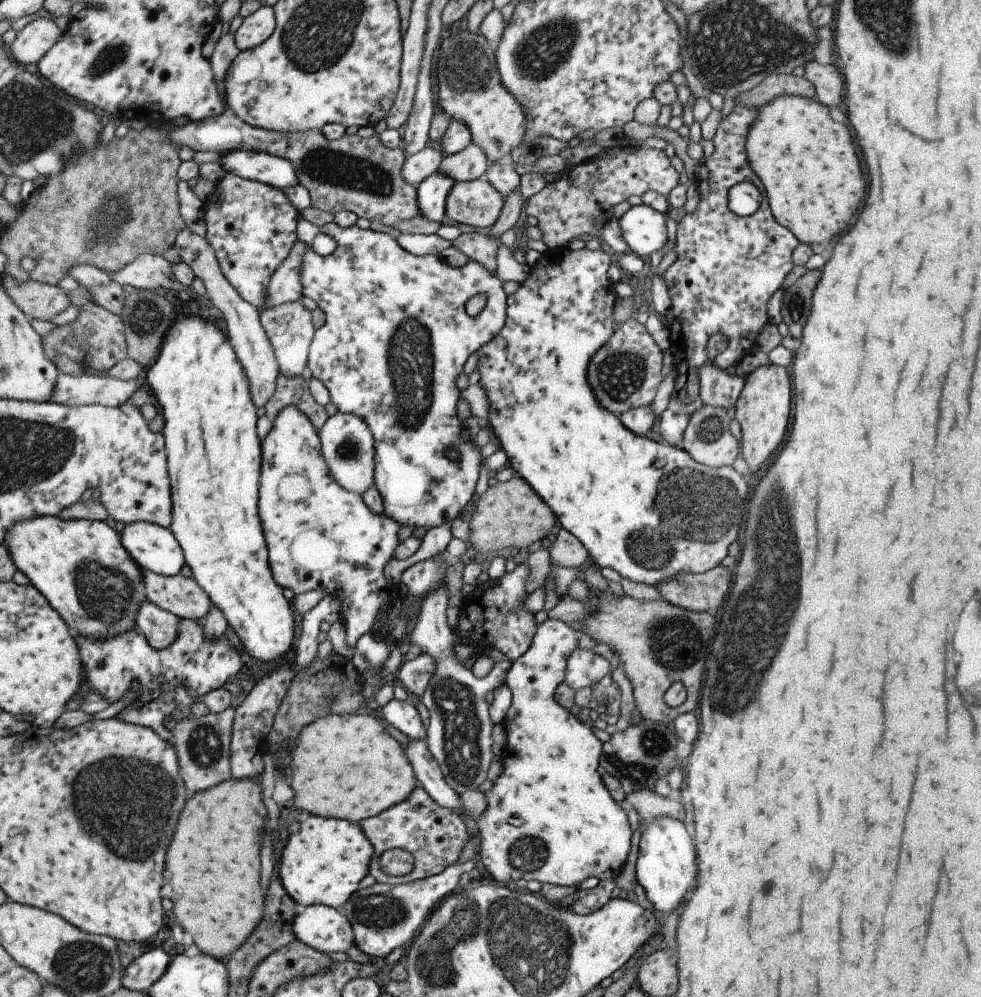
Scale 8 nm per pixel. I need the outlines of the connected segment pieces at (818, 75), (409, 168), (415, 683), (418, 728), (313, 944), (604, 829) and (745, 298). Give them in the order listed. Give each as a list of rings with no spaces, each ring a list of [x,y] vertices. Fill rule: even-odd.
[[[811,59],[804,64],[802,76],[812,84],[815,100],[823,103],[828,109],[841,100],[843,84],[833,64],[819,64]]]
[[[426,146],[413,155],[405,154],[400,170],[401,178],[417,188],[420,182],[436,172],[440,160],[439,151]]]
[[[421,653],[413,660],[401,662],[392,681],[405,686],[413,696],[421,698],[434,668],[435,659],[431,655]]]
[[[393,697],[379,710],[382,718],[397,728],[408,739],[423,739],[424,734],[416,708],[410,701],[400,701]]]
[[[311,905],[300,908],[294,916],[294,920],[291,919],[290,931],[292,935],[294,934],[295,939],[326,955],[344,956],[345,949],[350,944],[354,945],[350,922],[340,914],[337,908],[325,905]]]
[[[546,618],[540,626],[536,626],[527,650],[521,656],[510,661],[509,668],[502,680],[502,684],[511,693],[511,704],[501,720],[506,738],[503,751],[499,758],[502,764],[502,772],[492,780],[491,788],[483,793],[486,806],[479,817],[476,818],[479,837],[477,838],[478,854],[475,859],[478,865],[478,874],[484,874],[491,878],[493,880],[492,882],[501,886],[514,884],[519,878],[523,878],[526,881],[537,881],[539,884],[549,882],[559,886],[574,886],[576,888],[579,887],[579,884],[583,880],[587,880],[590,876],[595,876],[598,880],[613,879],[620,872],[629,852],[631,830],[629,830],[627,824],[626,812],[609,796],[607,790],[604,789],[604,784],[600,777],[598,762],[599,755],[602,752],[602,742],[591,733],[590,729],[582,725],[579,716],[571,714],[571,712],[564,709],[558,702],[555,702],[554,699],[555,689],[564,679],[567,657],[574,651],[579,636],[579,632],[571,629],[568,623]]]
[[[734,105],[727,118],[718,124],[711,141],[714,146],[712,154],[699,160],[700,168],[695,175],[695,183],[700,196],[695,212],[686,213],[677,223],[674,248],[675,261],[665,270],[662,280],[665,283],[669,297],[668,306],[668,339],[669,350],[676,363],[677,378],[669,397],[666,409],[659,418],[659,432],[672,446],[679,447],[684,426],[692,412],[703,404],[699,400],[698,380],[696,368],[706,358],[705,344],[713,334],[721,334],[726,338],[726,346],[712,360],[715,366],[726,370],[733,367],[743,355],[751,350],[757,350],[754,336],[756,332],[768,323],[765,315],[765,303],[777,289],[781,288],[781,281],[791,270],[791,251],[797,246],[798,240],[781,226],[771,214],[763,185],[749,168],[744,142],[748,126],[756,117],[756,108]],[[748,182],[760,192],[761,200],[755,212],[750,215],[737,216],[729,210],[727,204],[727,191],[737,183]]]

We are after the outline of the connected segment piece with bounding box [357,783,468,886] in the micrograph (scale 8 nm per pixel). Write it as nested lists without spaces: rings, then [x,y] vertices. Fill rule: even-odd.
[[[417,783],[407,798],[388,806],[375,816],[360,821],[357,826],[373,847],[374,858],[368,862],[366,874],[373,876],[376,883],[393,886],[439,874],[445,867],[453,865],[461,846],[467,842],[468,834],[461,818],[453,811],[439,806]],[[389,848],[401,848],[412,854],[413,867],[408,874],[402,877],[391,877],[381,870],[377,857]]]

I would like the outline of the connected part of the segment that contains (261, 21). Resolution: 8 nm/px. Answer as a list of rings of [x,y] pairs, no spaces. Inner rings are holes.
[[[265,4],[242,18],[241,24],[234,32],[235,46],[240,50],[250,49],[265,41],[274,29],[274,12]]]

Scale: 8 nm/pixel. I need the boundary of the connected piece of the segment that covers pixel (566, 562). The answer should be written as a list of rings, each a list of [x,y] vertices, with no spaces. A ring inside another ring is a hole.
[[[556,528],[554,530],[556,539],[552,542],[552,547],[548,551],[549,562],[559,564],[561,566],[575,566],[582,568],[585,560],[587,560],[588,552],[583,545],[565,529]]]

